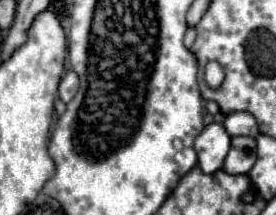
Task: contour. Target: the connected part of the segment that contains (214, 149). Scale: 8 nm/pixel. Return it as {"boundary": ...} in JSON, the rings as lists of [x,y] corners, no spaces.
{"boundary":[[[209,124],[205,130],[195,138],[195,152],[199,158],[199,168],[203,174],[215,174],[223,168],[223,162],[229,154],[231,136],[223,128],[223,124]]]}

